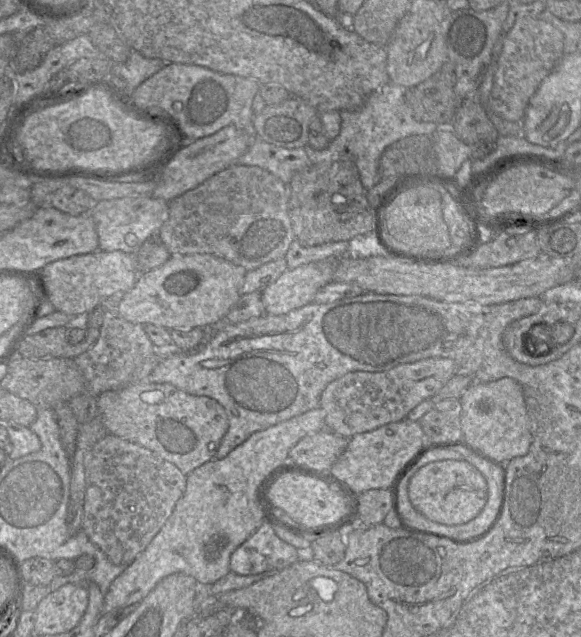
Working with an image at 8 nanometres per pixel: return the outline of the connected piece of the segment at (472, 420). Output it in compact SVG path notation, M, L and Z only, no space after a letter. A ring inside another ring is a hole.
M510 377L475 382L461 394L461 423L465 436L497 461L510 461L530 451L534 441L523 387Z

